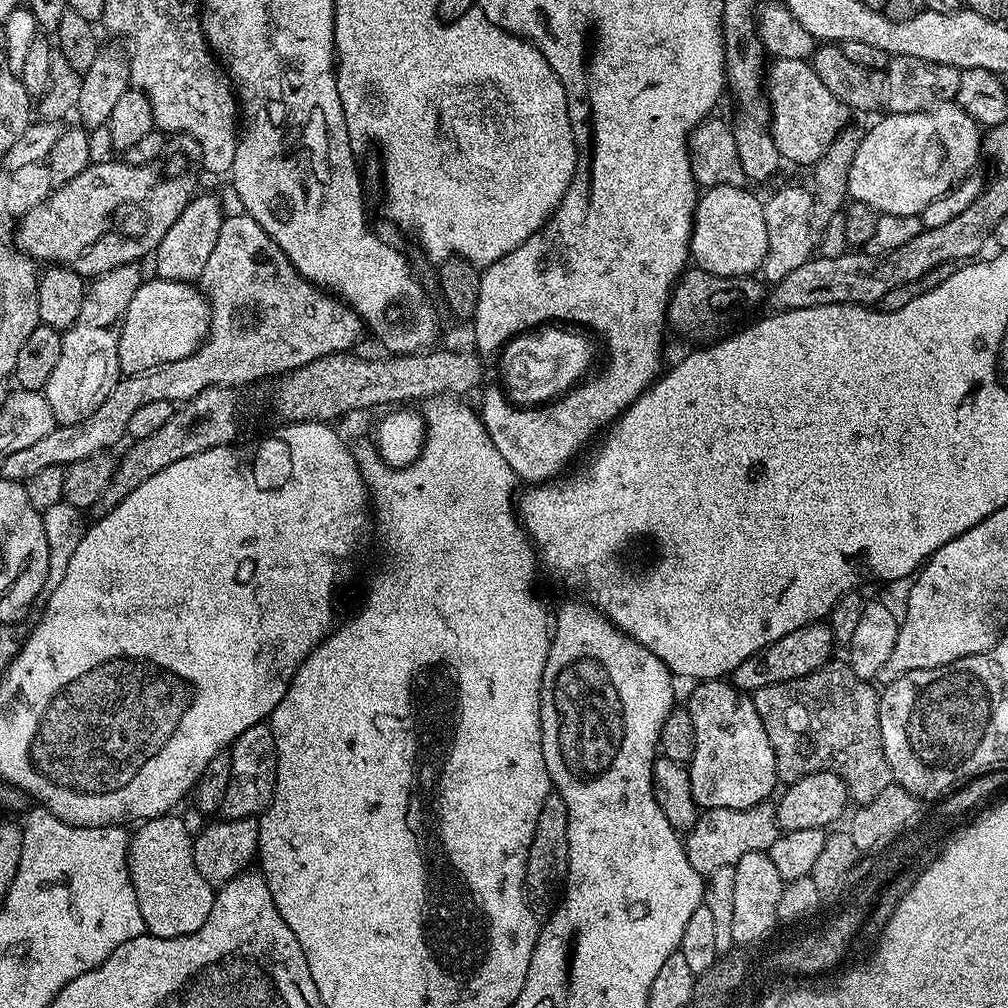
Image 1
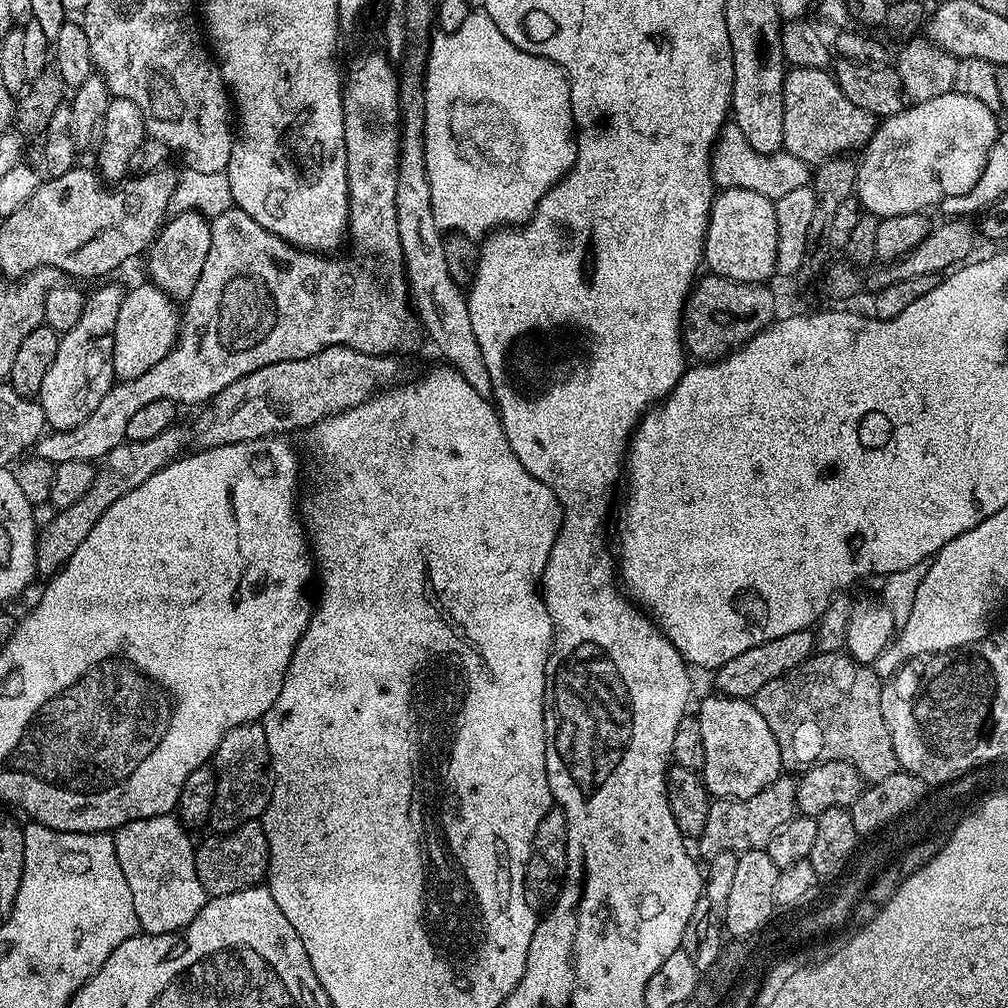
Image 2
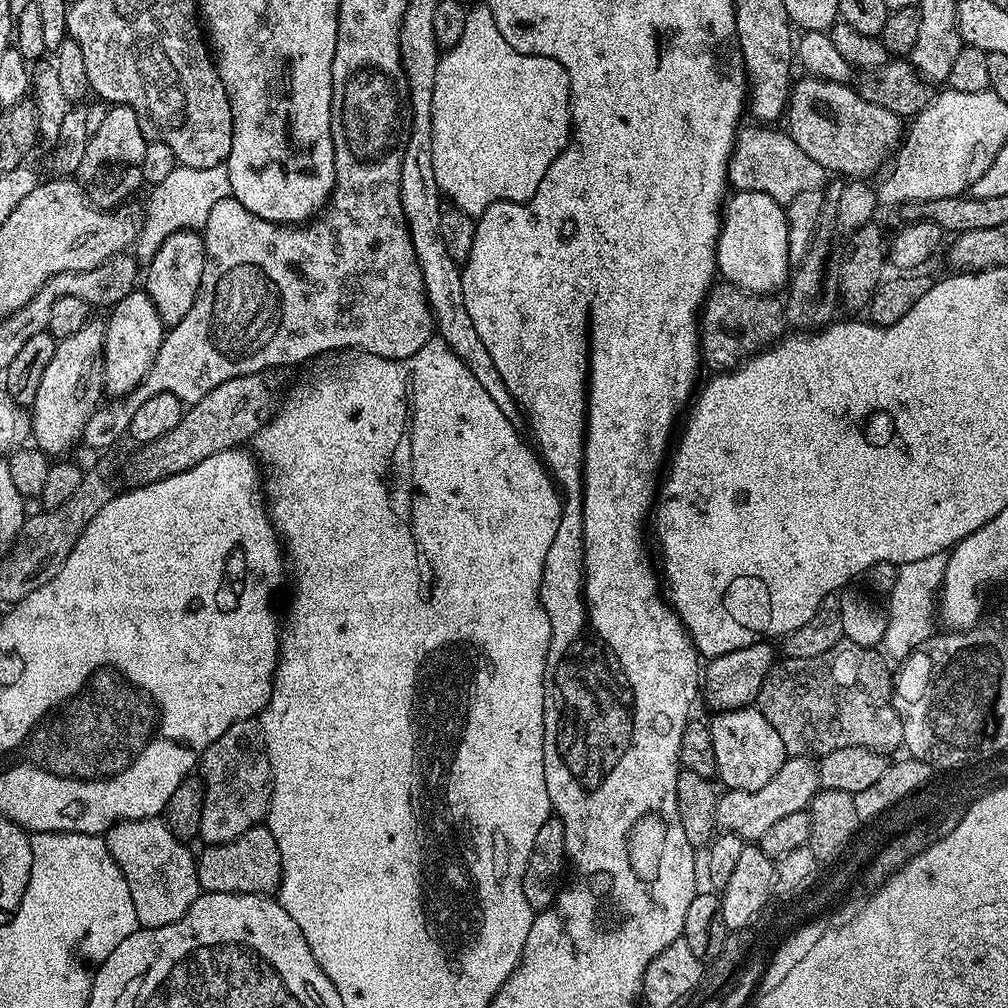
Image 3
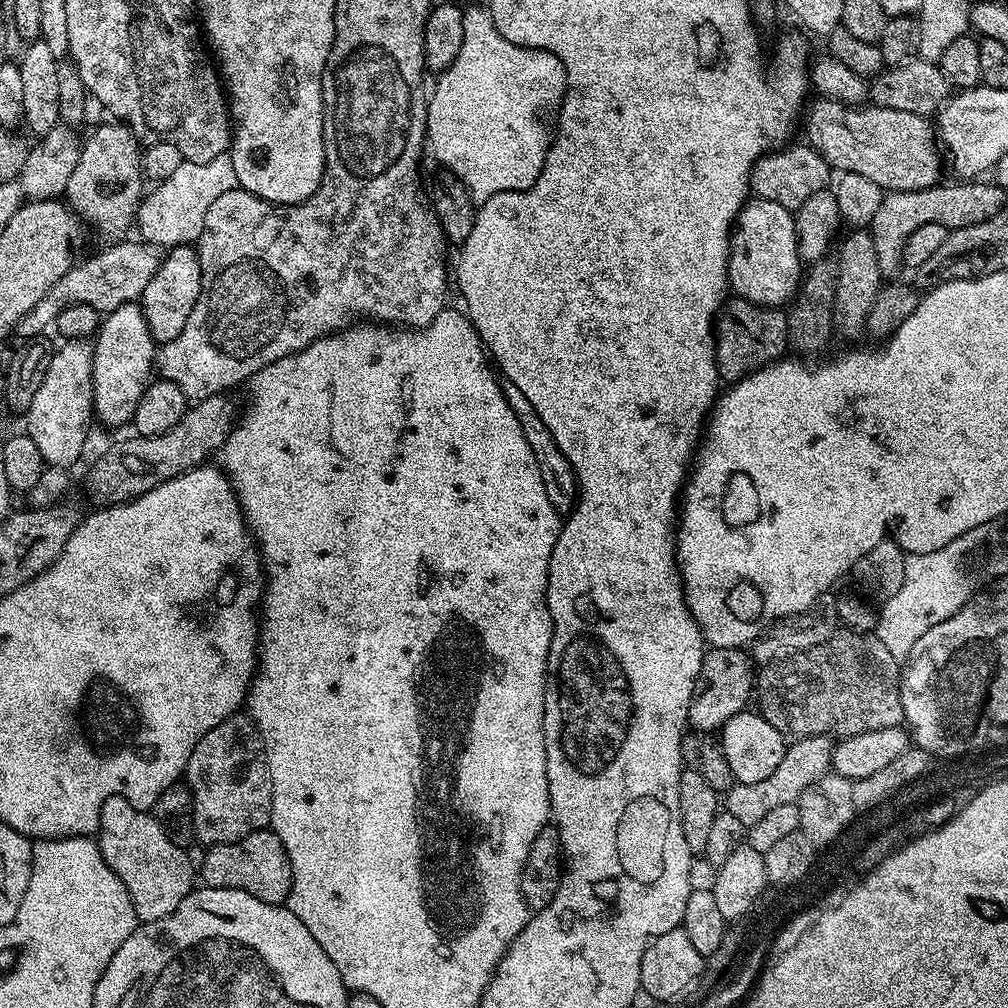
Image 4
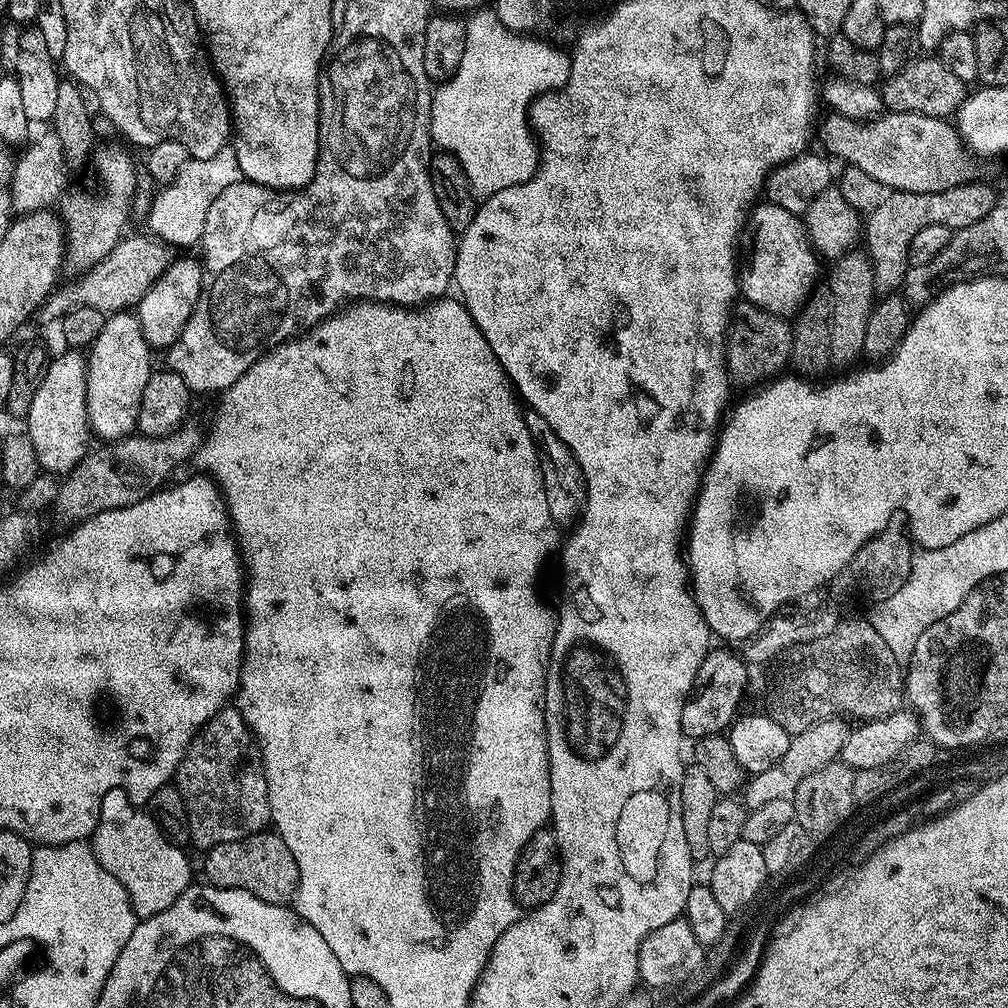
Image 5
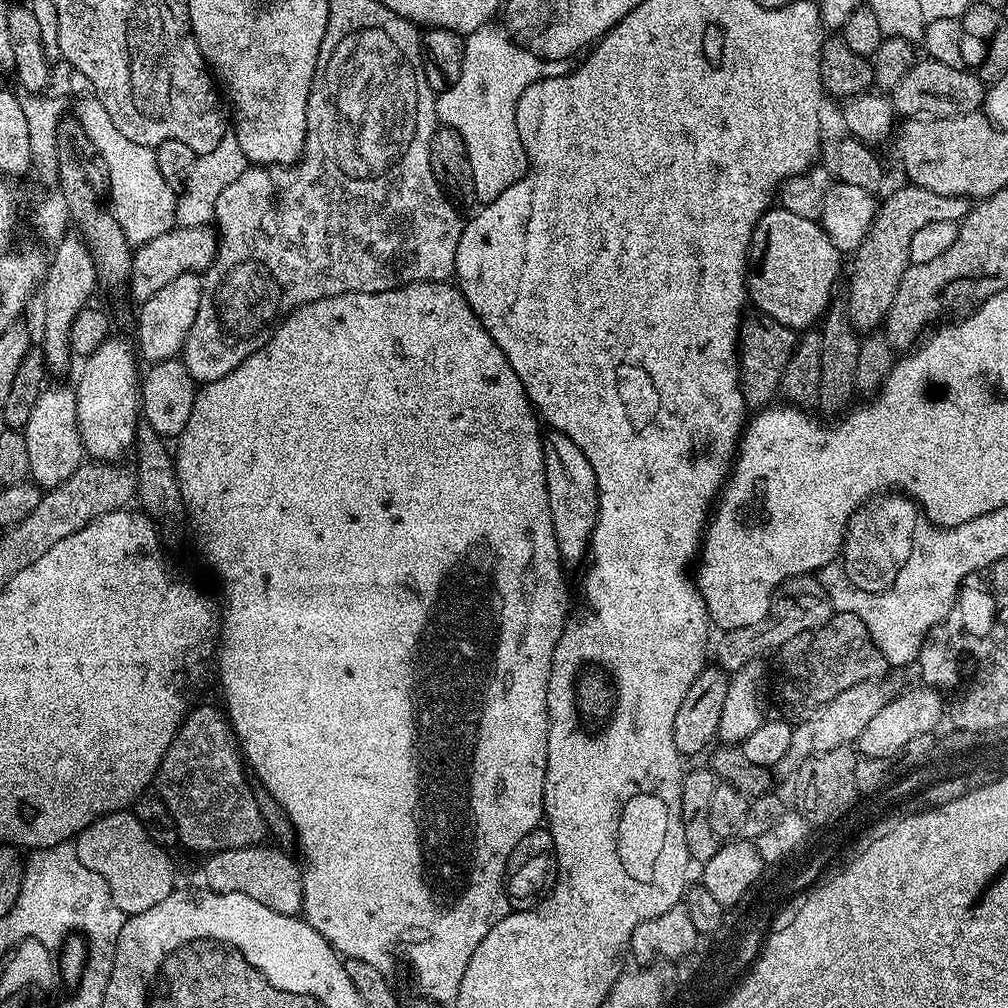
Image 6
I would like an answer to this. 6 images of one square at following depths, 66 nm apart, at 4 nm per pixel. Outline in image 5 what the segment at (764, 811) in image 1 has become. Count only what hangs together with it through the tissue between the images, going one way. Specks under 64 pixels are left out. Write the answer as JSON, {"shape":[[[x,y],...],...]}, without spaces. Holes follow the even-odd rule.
{"shape":[[[840,718],[820,720],[816,724],[811,724],[806,730],[795,733],[789,739],[788,749],[786,754],[782,754],[779,764],[770,766],[770,770],[762,770],[755,773],[747,781],[746,787],[742,792],[743,799],[752,808],[757,808],[766,802],[792,798],[796,787],[807,775],[835,761],[839,757],[842,746],[846,746],[846,738],[850,731],[849,725],[846,726],[843,722],[845,723]]]}

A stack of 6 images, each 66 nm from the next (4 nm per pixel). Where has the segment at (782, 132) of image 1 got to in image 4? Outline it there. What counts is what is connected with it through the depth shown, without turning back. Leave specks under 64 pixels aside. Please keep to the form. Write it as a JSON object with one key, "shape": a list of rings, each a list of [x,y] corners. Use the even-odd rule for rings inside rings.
{"shape":[[[816,98],[811,104],[812,101],[806,108],[807,143],[837,173],[860,174],[888,192],[912,192],[937,187],[941,179],[942,152],[931,119],[906,110],[853,106],[827,98]]]}

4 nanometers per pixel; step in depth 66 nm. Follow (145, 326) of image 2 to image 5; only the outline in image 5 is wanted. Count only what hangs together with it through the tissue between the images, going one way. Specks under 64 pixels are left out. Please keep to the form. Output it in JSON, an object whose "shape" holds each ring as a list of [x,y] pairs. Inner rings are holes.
{"shape":[[[131,311],[118,312],[109,315],[102,326],[102,334],[87,349],[86,363],[86,410],[88,411],[88,423],[91,431],[96,432],[104,439],[104,442],[115,442],[133,435],[137,431],[140,422],[140,403],[142,402],[142,390],[146,390],[146,382],[152,376],[153,349],[149,348],[146,338],[140,329],[140,321]]]}

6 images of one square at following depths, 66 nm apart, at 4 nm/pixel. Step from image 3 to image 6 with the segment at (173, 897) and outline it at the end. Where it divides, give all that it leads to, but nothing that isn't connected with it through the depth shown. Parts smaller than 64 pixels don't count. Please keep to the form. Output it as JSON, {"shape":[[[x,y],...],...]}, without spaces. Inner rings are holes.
{"shape":[[[121,810],[100,817],[75,837],[74,847],[82,866],[86,866],[86,870],[94,870],[98,878],[108,883],[110,894],[125,917],[142,914],[142,910],[158,906],[158,902],[177,891],[176,868],[168,857],[171,855],[159,848],[150,834],[146,834],[135,811]]]}

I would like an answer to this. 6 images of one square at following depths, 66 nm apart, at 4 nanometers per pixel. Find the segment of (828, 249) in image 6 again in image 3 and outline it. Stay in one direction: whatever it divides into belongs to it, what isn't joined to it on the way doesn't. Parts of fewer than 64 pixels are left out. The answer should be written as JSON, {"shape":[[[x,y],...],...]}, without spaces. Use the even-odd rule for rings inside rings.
{"shape":[[[736,192],[727,197],[722,208],[720,233],[716,239],[716,266],[719,275],[727,283],[743,292],[772,294],[789,283],[790,261],[788,258],[788,218],[785,205],[778,203],[770,194],[761,192]]]}

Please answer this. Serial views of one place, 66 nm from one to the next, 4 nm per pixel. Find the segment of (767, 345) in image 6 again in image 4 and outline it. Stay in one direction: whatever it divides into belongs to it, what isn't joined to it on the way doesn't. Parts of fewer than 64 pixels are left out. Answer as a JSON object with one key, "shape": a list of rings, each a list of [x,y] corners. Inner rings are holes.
{"shape":[[[739,298],[729,299],[723,305],[716,332],[716,369],[720,371],[721,381],[742,380],[767,364],[775,364],[789,348],[787,318],[779,307]]]}

